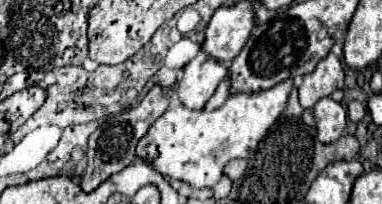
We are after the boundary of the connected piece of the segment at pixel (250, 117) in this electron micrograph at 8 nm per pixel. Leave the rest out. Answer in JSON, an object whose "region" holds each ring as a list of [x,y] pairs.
{"region":[[[285,80],[269,90],[257,94],[235,94],[227,102],[213,110],[189,110],[179,104],[175,110],[163,112],[149,132],[139,140],[137,156],[147,158],[147,146],[155,144],[159,156],[151,162],[163,176],[171,176],[191,184],[193,188],[213,188],[221,176],[223,166],[233,158],[247,158],[267,136],[269,128],[279,120],[287,108],[287,98],[293,88],[293,80]]]}

